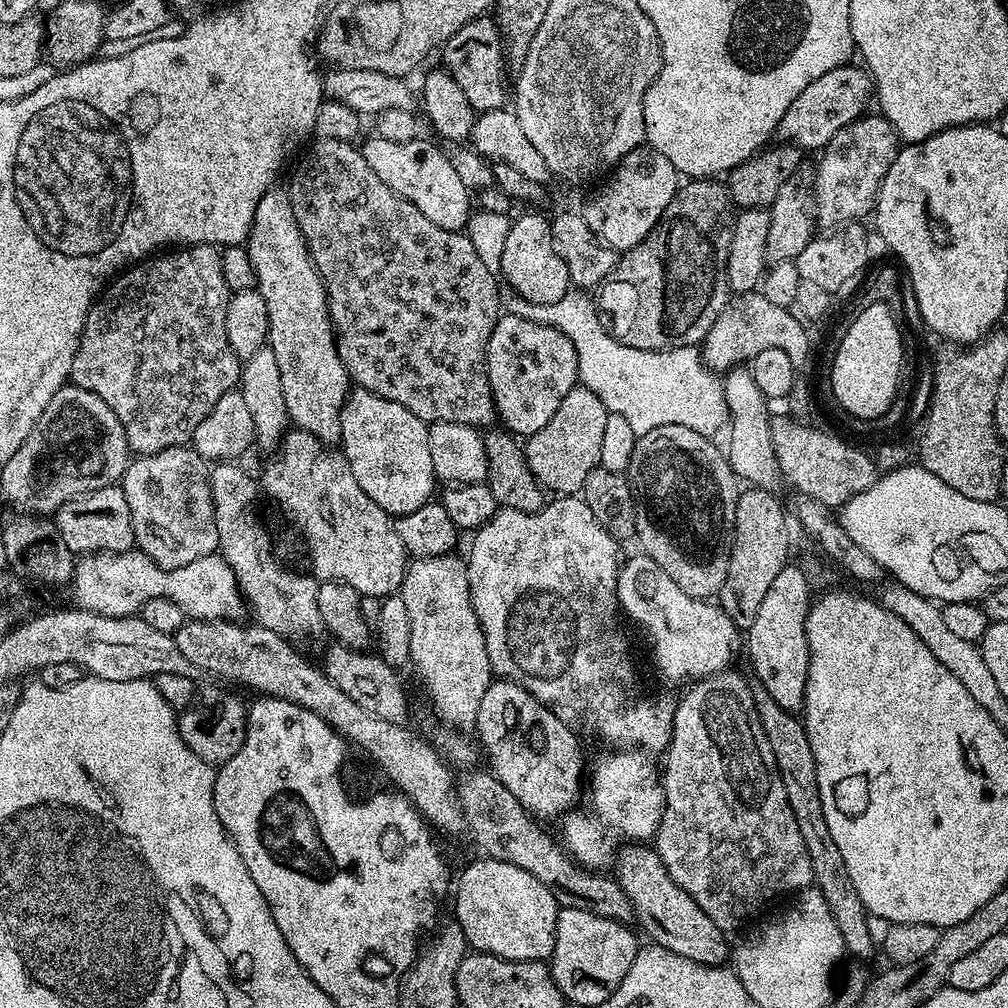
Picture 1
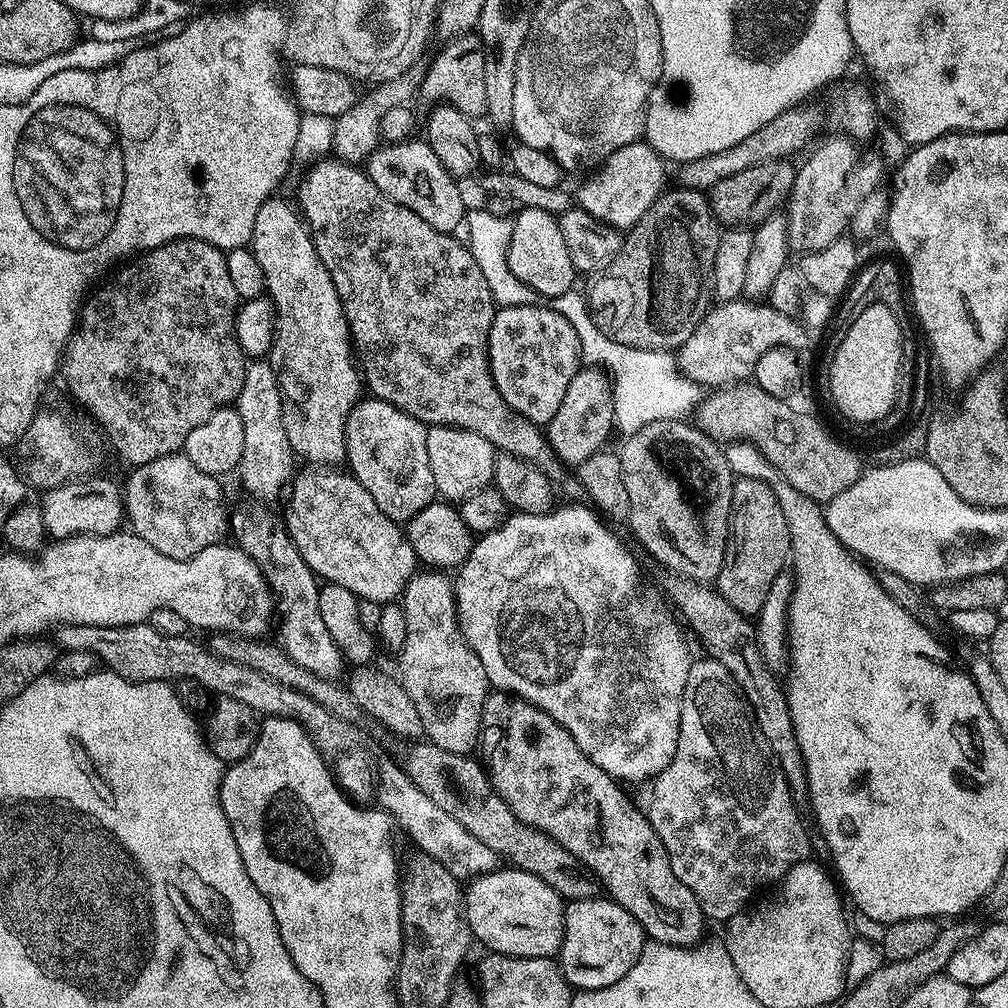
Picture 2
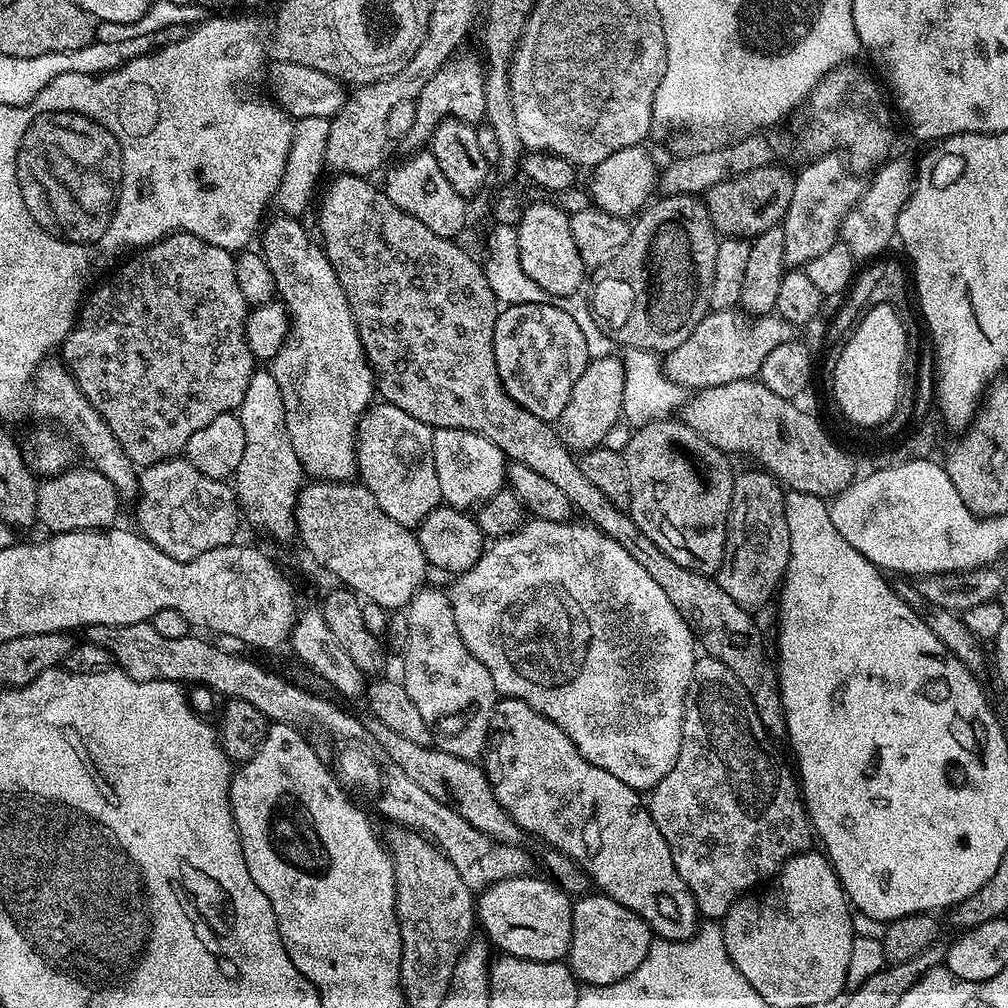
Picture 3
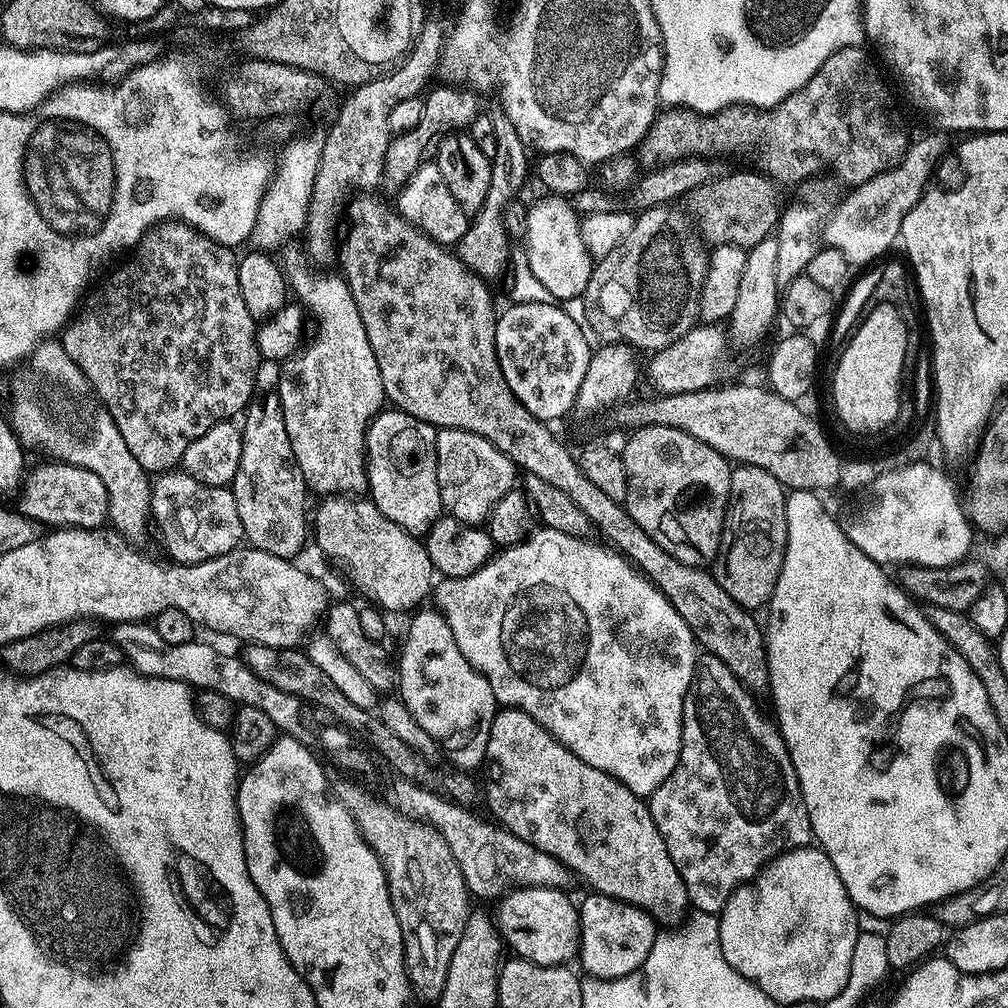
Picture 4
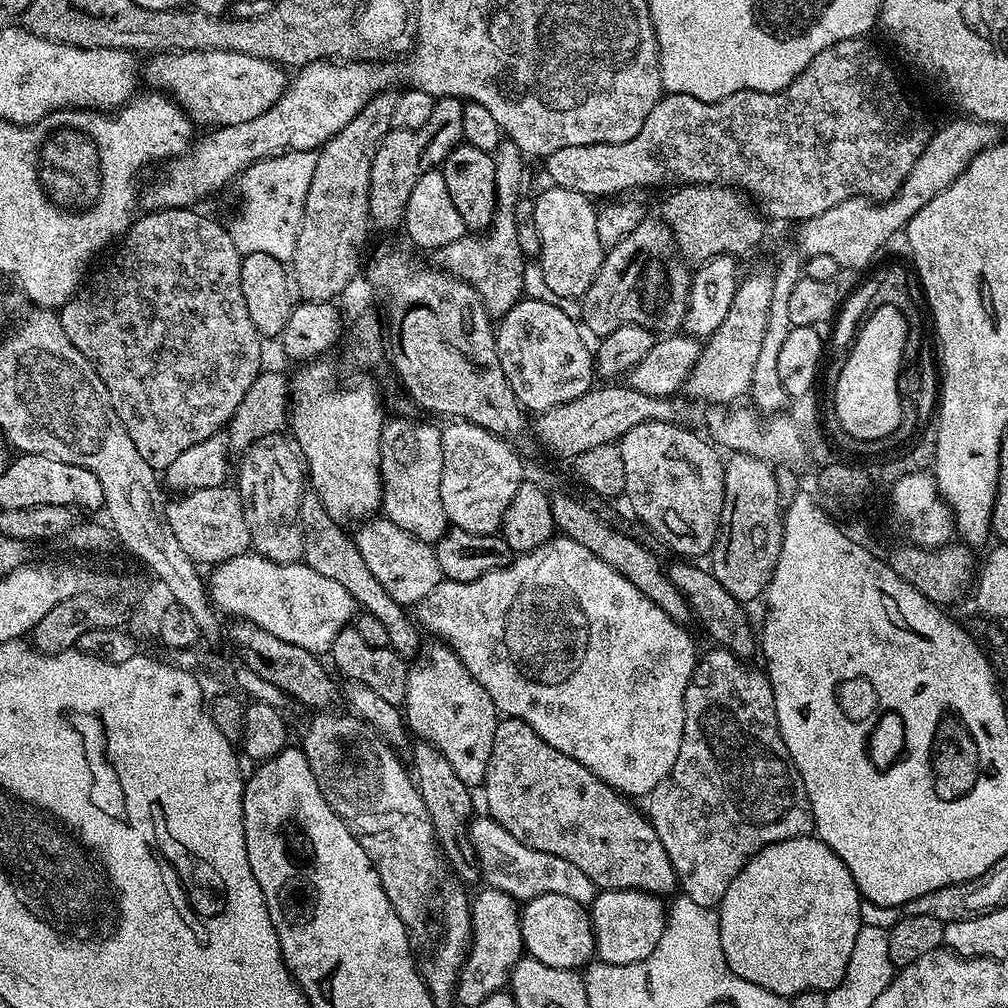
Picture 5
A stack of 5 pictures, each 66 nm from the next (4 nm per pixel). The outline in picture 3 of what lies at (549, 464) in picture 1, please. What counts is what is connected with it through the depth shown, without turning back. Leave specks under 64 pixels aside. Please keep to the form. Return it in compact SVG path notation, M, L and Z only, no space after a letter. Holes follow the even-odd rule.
M619 355L597 356L589 359L586 370L578 374L574 390L570 390L570 402L562 410L554 427L560 433L560 440L573 453L583 454L591 448L601 447L612 432L616 419L624 411L624 361Z

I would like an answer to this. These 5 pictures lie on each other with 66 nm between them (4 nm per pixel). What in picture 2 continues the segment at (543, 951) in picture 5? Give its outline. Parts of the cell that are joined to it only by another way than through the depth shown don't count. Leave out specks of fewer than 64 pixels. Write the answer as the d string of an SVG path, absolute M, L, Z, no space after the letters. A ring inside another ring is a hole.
M511 866L497 867L493 872L483 872L467 881L464 892L464 919L468 921L473 937L485 944L488 952L500 952L504 956L526 958L555 957L564 937L564 905L558 893L550 890L542 878Z

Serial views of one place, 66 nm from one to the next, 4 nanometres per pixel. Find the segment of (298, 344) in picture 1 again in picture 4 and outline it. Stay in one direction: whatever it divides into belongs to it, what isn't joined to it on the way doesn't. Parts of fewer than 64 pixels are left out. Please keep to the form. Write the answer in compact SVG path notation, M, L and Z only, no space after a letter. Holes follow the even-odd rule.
M300 268L296 273L290 276L290 288L294 293L295 299L320 323L320 329L316 332L316 341L312 345L305 347L296 353L295 356L289 356L287 360L279 365L280 368L280 409L284 411L284 421L286 422L286 434L290 434L290 446L294 450L294 458L302 470L302 478L309 493L317 492L317 497L327 498L329 496L339 496L341 494L364 494L368 492L368 469L366 467L366 437L368 434L368 425L372 419L378 415L385 407L386 397L384 387L382 386L382 374L378 374L378 362L374 358L374 350L370 350L370 338L366 338L366 326L362 326L362 314L358 314L358 306L354 302L351 290L348 289L348 282L343 275L319 276L316 272L307 272Z

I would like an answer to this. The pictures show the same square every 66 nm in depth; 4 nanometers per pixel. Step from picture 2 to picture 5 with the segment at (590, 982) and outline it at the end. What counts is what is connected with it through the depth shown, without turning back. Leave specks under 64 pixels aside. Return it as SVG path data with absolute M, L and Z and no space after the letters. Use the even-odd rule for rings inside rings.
M613 888L597 891L596 900L590 905L590 915L592 930L596 935L595 955L605 964L637 964L652 953L654 946L658 946L658 938L662 938L666 923L666 904L661 897L650 892L639 892L637 888Z

